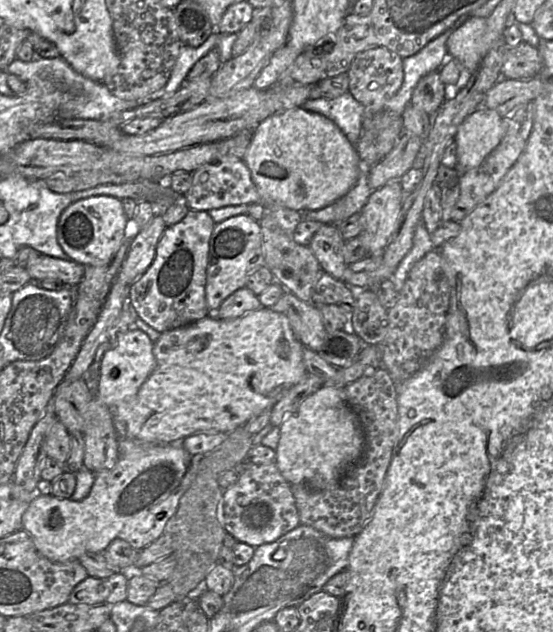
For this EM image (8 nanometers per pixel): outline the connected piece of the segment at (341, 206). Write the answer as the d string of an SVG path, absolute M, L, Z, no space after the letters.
M361 172L355 185L335 203L320 210L302 212L301 219L323 224L337 224L361 212L373 192L367 183L368 174L369 172Z

